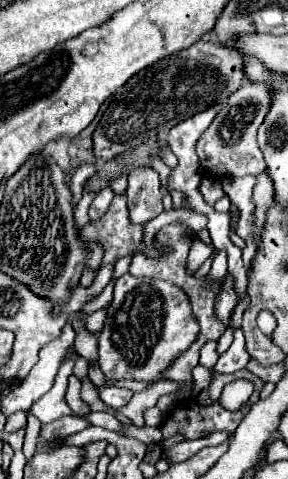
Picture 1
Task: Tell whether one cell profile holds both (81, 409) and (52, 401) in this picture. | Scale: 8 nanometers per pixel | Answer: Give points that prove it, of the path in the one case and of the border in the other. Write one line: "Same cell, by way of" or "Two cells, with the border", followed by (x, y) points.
Two cells, with the border (73, 375), (69, 378), (69, 387), (66, 391), (66, 401), (69, 405), (69, 408), (71, 408), (71, 410), (74, 412), (74, 415)

